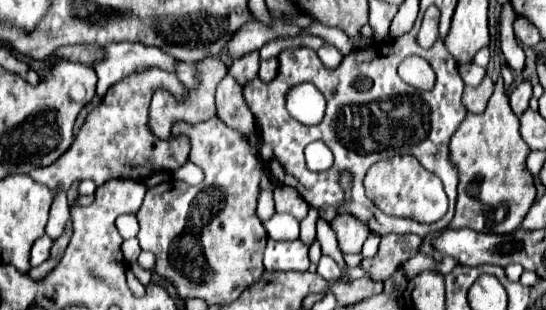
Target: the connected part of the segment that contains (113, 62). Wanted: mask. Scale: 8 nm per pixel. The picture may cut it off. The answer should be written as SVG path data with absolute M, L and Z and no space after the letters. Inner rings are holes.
M134 42L108 44L104 52L106 52L106 58L94 64L94 70L98 74L98 88L96 88L98 98L104 98L110 86L114 86L116 82L120 82L130 74L142 72L146 68L154 68L154 66L174 74L176 66L180 64L176 58L168 56L156 46L144 46Z

